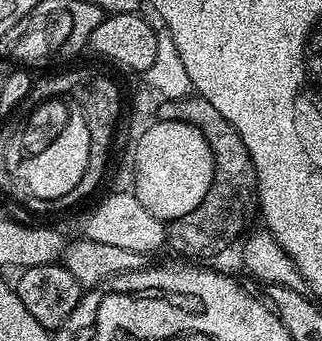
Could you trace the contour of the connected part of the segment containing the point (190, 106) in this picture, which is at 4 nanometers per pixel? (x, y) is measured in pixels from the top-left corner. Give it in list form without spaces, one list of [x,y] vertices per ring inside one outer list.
[[[197,94],[162,100],[157,105],[156,116],[160,120],[179,120],[196,126],[196,130],[204,134],[214,155],[214,180],[208,194],[191,213],[167,223],[167,245],[188,260],[217,257],[243,235],[244,224],[254,207],[257,177],[254,175],[254,163],[248,154],[248,146],[244,146],[244,138],[240,138],[236,126],[232,126],[232,122],[228,122],[228,118],[224,118],[224,114],[220,114],[212,102]]]

